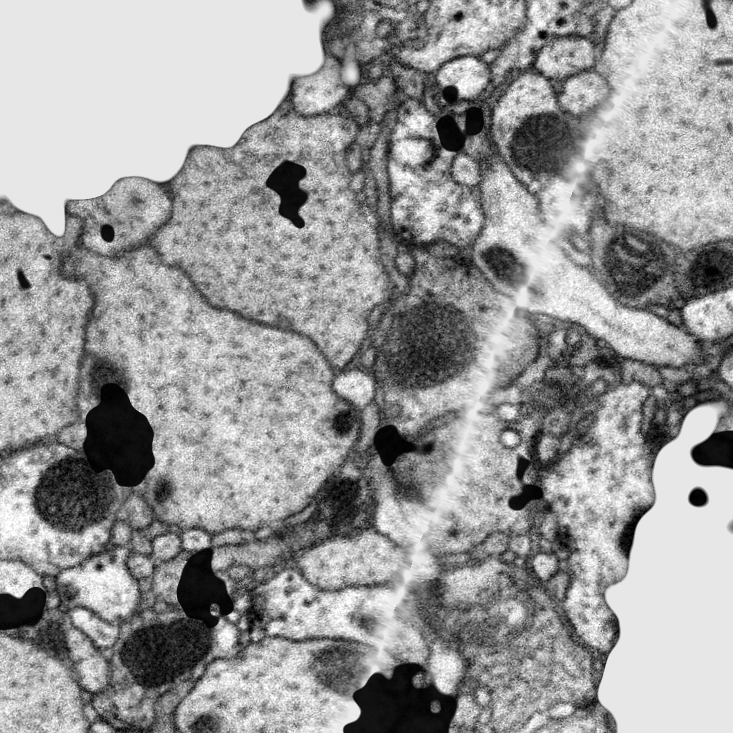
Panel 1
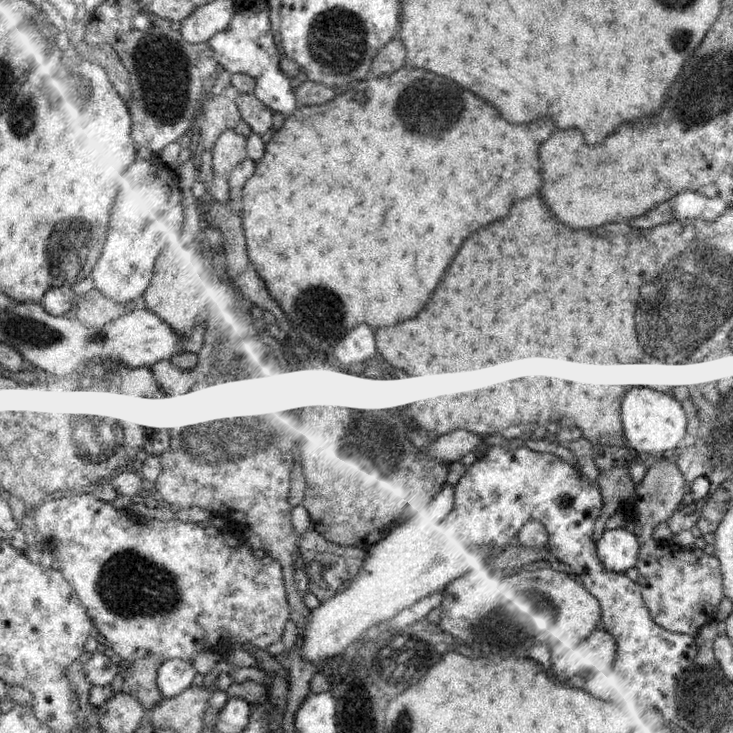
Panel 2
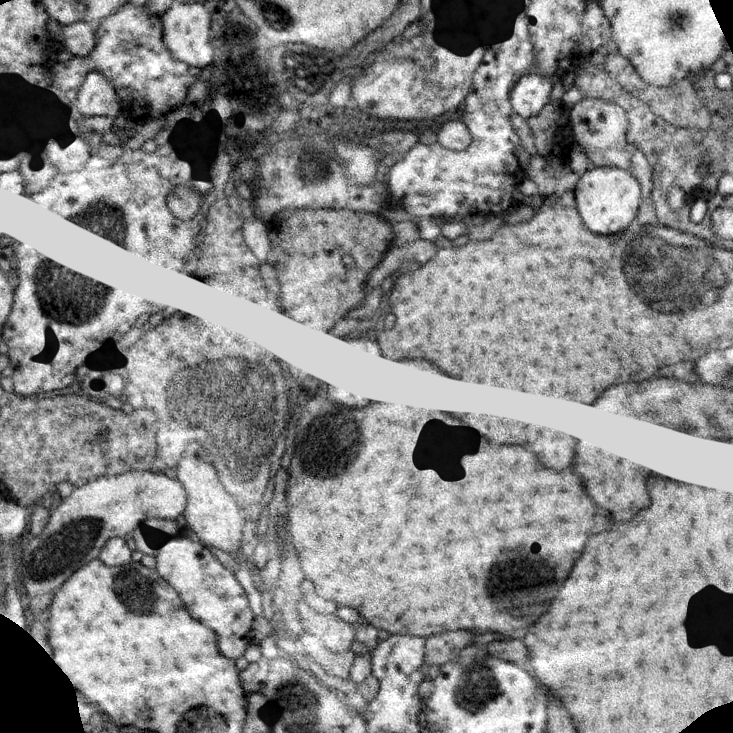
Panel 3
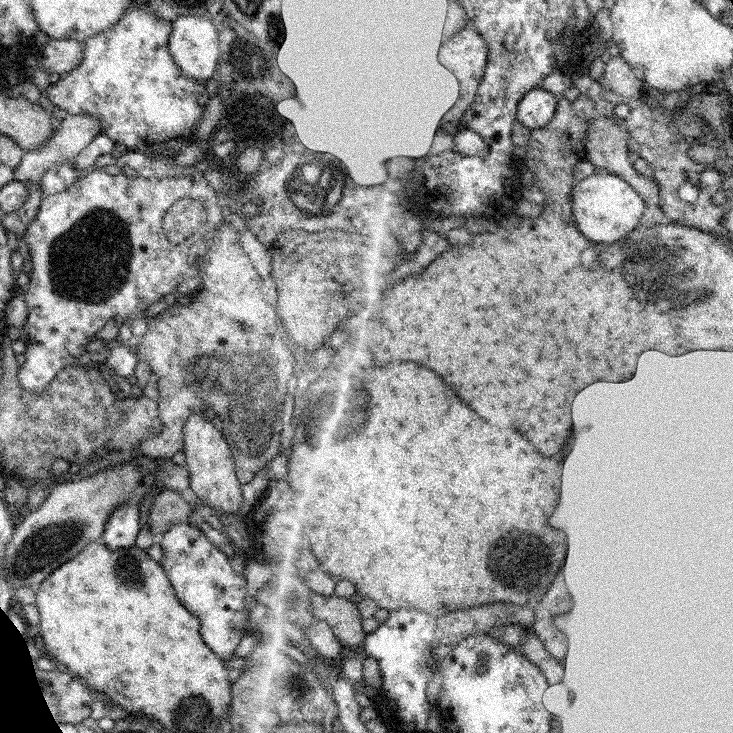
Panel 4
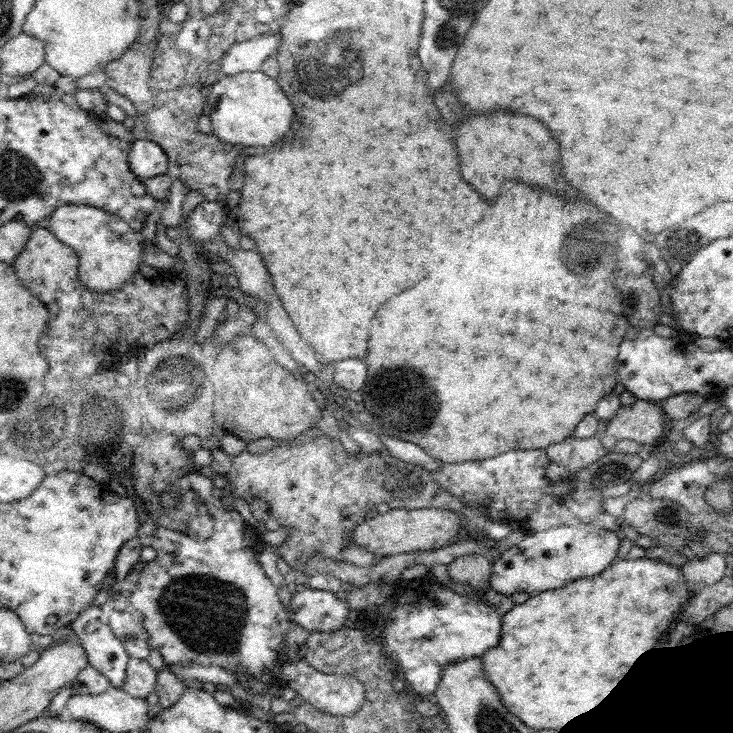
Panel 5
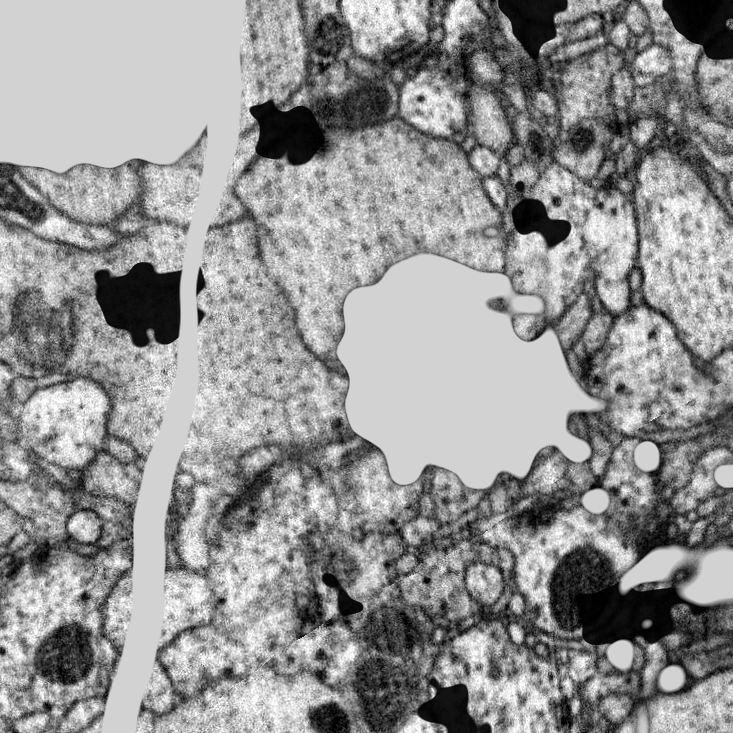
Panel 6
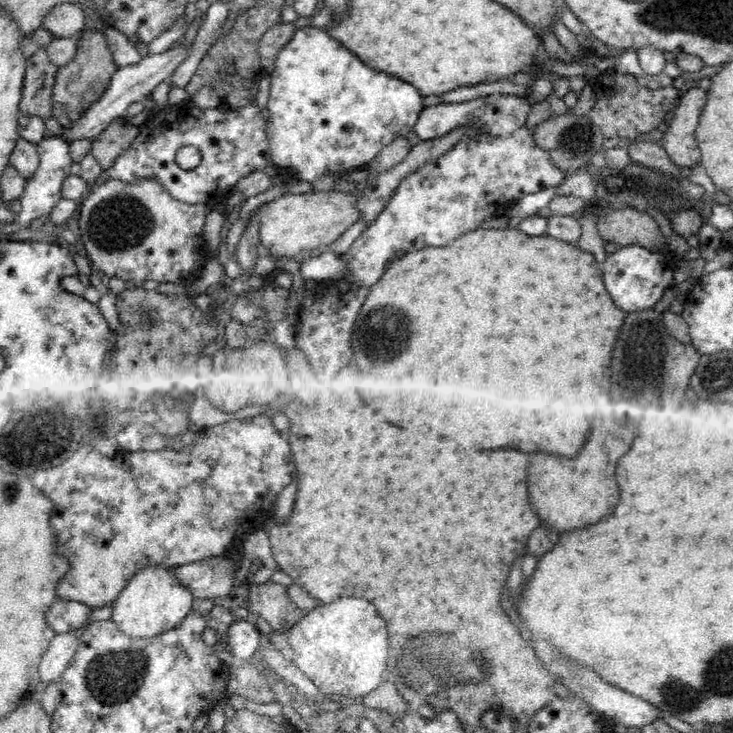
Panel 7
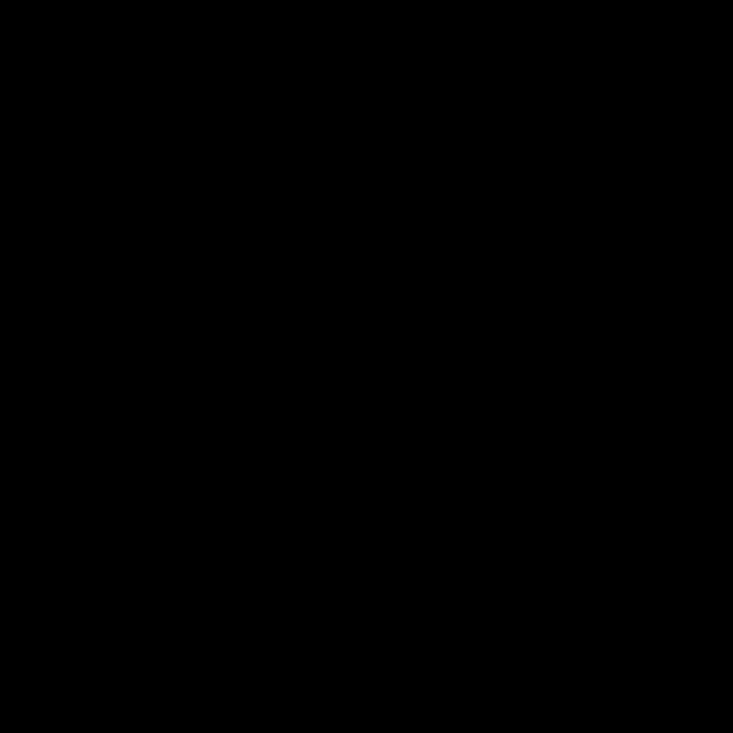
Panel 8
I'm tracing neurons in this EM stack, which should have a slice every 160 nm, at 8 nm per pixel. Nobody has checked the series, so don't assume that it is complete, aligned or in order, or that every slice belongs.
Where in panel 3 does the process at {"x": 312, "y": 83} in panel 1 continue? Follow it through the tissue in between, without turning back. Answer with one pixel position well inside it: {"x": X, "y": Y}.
{"x": 605, "y": 201}

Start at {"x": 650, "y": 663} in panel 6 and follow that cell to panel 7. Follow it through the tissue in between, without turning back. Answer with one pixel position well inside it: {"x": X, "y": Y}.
{"x": 131, "y": 81}

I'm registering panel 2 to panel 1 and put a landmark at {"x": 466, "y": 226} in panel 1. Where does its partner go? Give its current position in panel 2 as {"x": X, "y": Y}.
{"x": 469, "y": 516}

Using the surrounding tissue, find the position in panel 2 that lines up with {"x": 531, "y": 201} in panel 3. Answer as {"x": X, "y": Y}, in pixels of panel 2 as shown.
{"x": 579, "y": 449}

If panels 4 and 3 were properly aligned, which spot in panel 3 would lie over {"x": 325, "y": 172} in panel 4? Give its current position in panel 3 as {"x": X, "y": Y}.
{"x": 327, "y": 151}

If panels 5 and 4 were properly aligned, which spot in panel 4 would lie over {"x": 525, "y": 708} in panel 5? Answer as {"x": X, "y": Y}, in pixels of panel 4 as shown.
{"x": 51, "y": 583}

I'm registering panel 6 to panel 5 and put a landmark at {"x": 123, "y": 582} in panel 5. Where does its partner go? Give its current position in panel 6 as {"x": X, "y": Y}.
{"x": 544, "y": 653}

